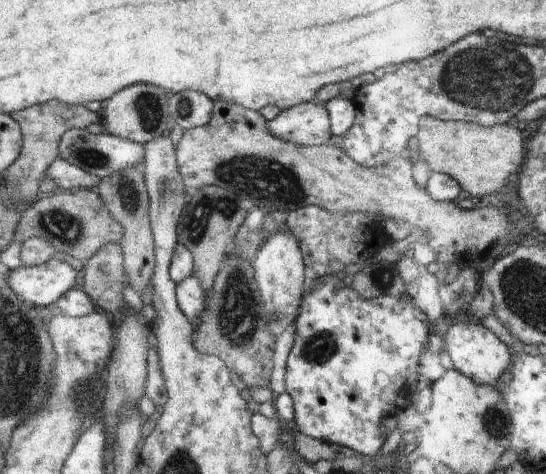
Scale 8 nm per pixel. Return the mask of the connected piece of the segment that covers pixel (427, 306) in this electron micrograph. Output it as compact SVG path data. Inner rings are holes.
M418 264L418 270L418 292L414 301L417 307L427 315L430 322L435 321L443 313L438 295L439 284L435 274L428 270L427 265Z

